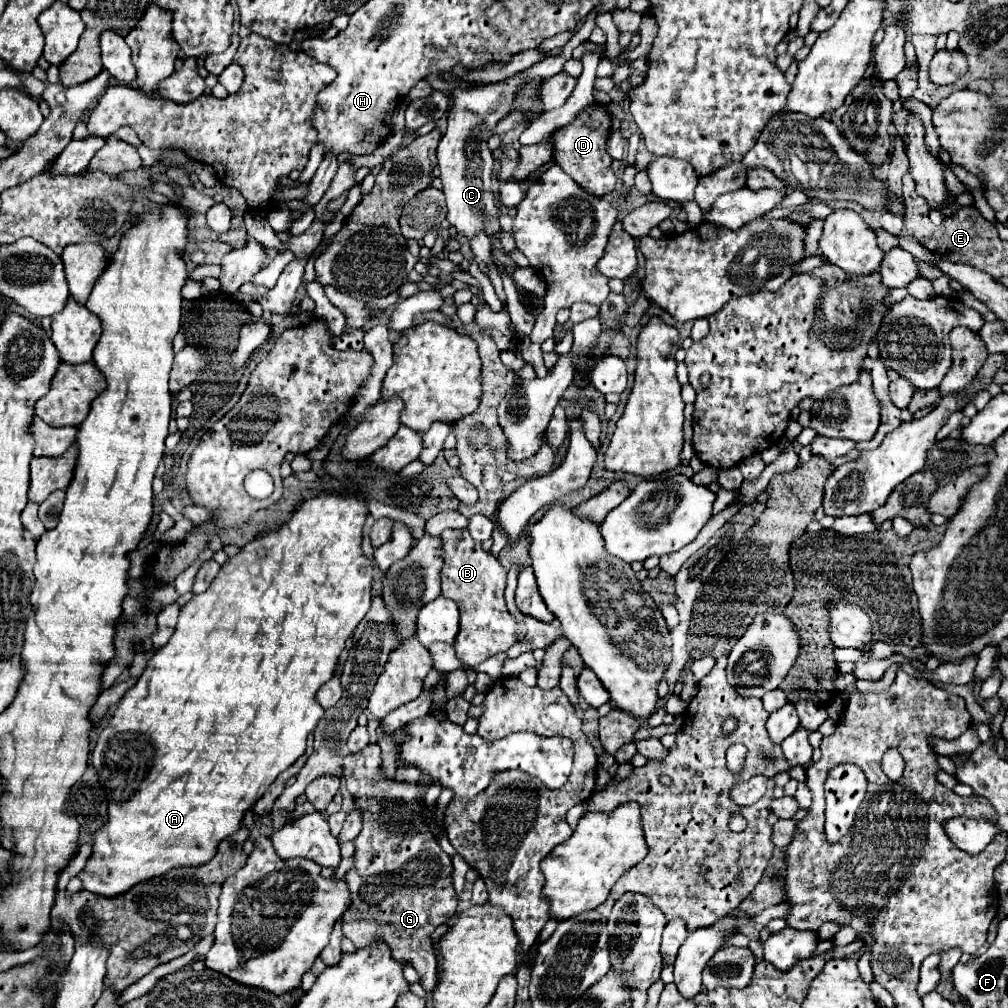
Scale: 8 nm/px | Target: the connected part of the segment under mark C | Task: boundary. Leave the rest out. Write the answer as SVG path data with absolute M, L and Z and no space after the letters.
M566 45L560 55L546 57L540 63L534 63L532 67L508 79L484 85L462 85L452 91L454 105L448 113L448 129L438 145L438 165L440 165L440 179L444 185L442 191L446 195L448 205L446 219L466 239L472 239L478 233L482 233L488 221L498 221L502 217L502 211L492 193L494 155L488 149L488 137L492 137L498 121L502 121L512 111L512 105L522 87L536 77L552 77L560 73L564 61L570 57L570 51L572 45Z

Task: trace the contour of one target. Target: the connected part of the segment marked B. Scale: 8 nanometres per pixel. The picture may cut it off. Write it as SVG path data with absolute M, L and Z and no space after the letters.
M446 529L442 533L444 541L444 567L442 567L442 595L456 601L460 609L460 631L456 635L454 647L456 657L466 667L476 667L488 657L508 651L516 639L516 617L508 611L504 601L506 569L490 553L484 551L478 541L470 537L466 529Z

